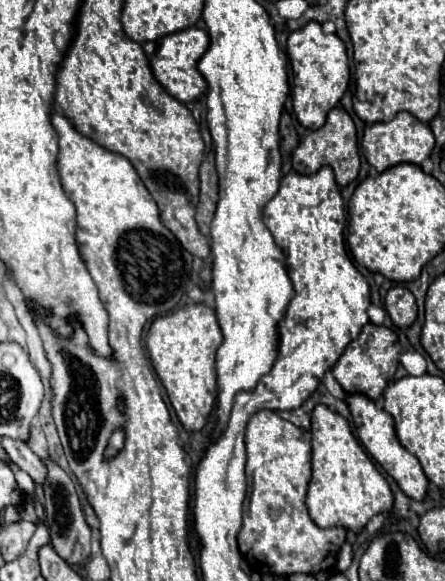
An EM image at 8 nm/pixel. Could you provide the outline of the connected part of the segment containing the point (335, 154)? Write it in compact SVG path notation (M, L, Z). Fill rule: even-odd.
M336 106L334 110L330 110L328 120L322 128L312 130L310 134L306 134L298 148L294 150L292 156L292 168L300 174L314 174L318 172L322 166L332 166L334 174L336 174L336 182L338 186L346 186L352 180L356 180L358 172L360 172L360 154L358 154L358 136L356 136L356 126L354 120L350 118L350 114Z

